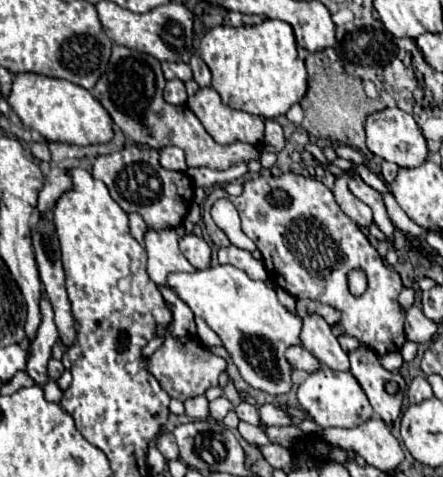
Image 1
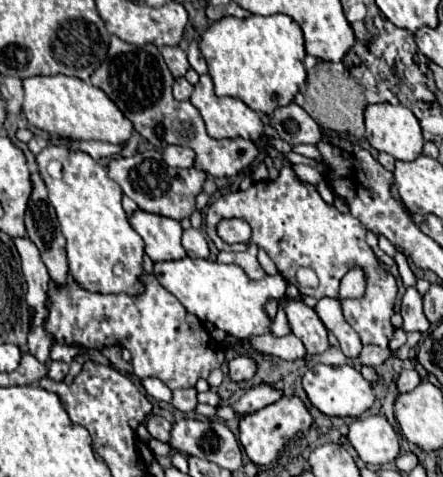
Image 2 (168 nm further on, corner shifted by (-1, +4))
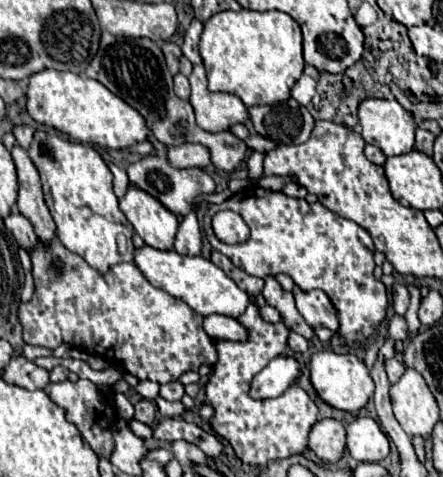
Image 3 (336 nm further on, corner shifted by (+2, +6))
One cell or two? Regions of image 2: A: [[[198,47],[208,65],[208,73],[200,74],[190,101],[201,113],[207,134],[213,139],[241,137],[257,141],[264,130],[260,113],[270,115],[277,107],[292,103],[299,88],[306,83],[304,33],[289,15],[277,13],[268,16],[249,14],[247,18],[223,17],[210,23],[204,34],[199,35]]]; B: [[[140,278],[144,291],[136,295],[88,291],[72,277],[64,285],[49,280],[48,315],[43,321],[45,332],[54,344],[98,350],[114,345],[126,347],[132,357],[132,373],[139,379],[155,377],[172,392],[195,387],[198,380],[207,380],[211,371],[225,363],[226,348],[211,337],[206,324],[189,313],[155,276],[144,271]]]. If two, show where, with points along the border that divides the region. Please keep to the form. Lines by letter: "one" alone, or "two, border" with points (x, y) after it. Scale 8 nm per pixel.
A: two, border (208, 71), (216, 94), (236, 96), (259, 114)
B: one

